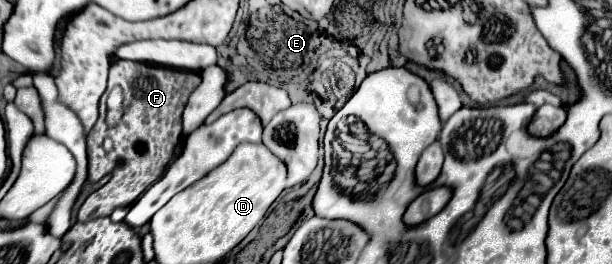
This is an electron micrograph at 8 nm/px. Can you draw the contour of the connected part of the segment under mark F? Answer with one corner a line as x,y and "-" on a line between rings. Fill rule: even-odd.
116,60
110,66
108,88
106,88
104,96
100,98
100,118
98,118
96,126
90,130
90,134
86,136
88,182
94,184
94,182
100,182
102,178
106,178
106,182
84,200
84,204
78,210
78,222
88,222
94,218
110,216
110,212
114,208
134,204
164,174
170,158
174,156
174,148
182,136
182,110
186,106
188,96
192,94
192,90
198,84
200,84
200,74
188,72
188,70
168,70
164,66
160,68
160,66
152,66
152,64
144,64
144,62
130,62
130,60
-
114,86
120,86
124,92
124,116
114,128
110,128
110,126
106,126
104,116
106,116
106,96
-
106,136
114,140
114,146
110,152
104,152
104,148
102,148
102,140

